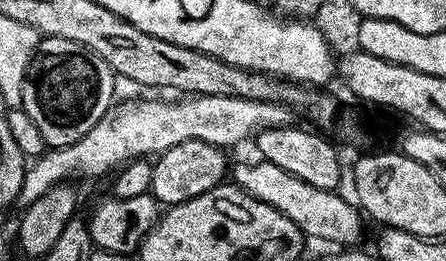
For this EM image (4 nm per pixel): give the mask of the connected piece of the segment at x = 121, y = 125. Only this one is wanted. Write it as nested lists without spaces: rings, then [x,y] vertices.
[[[189,94],[187,97],[172,97],[176,99],[172,99],[167,103],[164,99],[140,99],[137,103],[124,103],[119,107],[119,105],[113,106],[111,110],[109,110],[108,114],[104,115],[98,121],[98,125],[94,125],[94,129],[90,129],[90,133],[86,133],[86,137],[82,137],[78,141],[74,141],[74,145],[70,145],[69,147],[54,147],[48,150],[45,150],[43,155],[37,155],[35,158],[31,160],[27,164],[24,180],[22,181],[22,189],[20,190],[19,202],[21,204],[27,205],[33,203],[34,201],[38,201],[38,197],[42,197],[42,193],[46,193],[52,187],[58,187],[64,184],[67,184],[69,181],[76,181],[72,179],[92,179],[95,175],[104,175],[109,171],[109,173],[115,172],[117,168],[121,165],[141,157],[156,157],[159,156],[161,151],[165,151],[166,149],[170,149],[174,145],[182,145],[182,141],[206,141],[210,145],[214,145],[215,147],[221,149],[229,149],[228,147],[232,147],[235,143],[240,143],[243,139],[251,140],[254,136],[256,136],[259,131],[265,131],[266,129],[270,129],[271,127],[291,127],[293,126],[294,119],[292,119],[292,115],[294,116],[293,108],[287,107],[286,105],[282,105],[281,103],[271,103],[270,101],[258,101],[257,99],[243,99],[242,97],[222,97],[221,95],[193,95]]]

